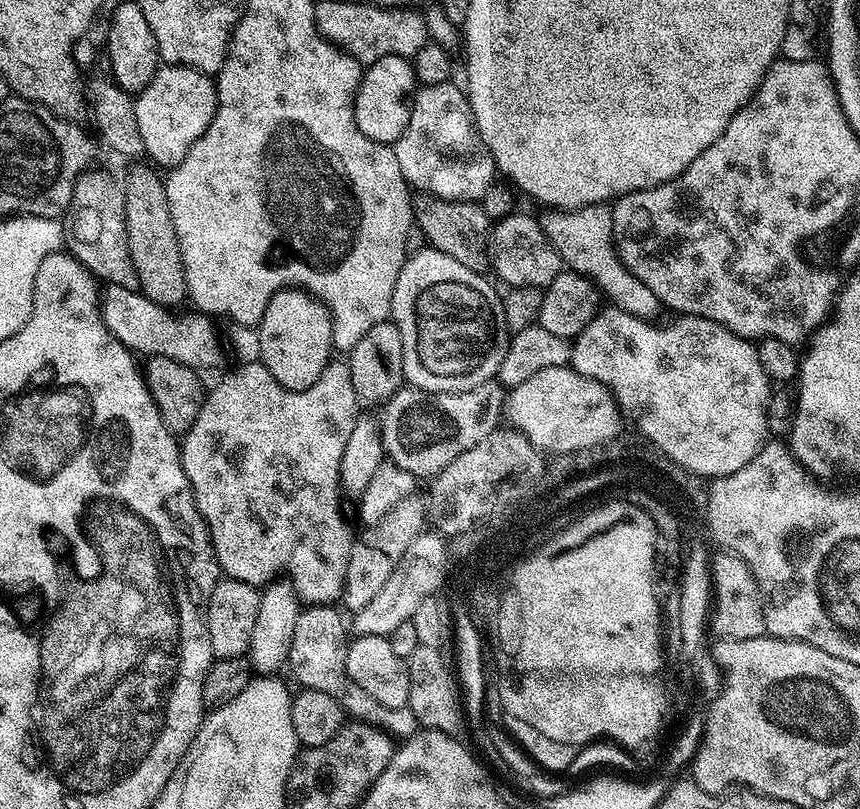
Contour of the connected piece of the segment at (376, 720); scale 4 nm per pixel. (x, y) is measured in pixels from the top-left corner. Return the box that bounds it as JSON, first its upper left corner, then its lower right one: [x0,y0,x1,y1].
[287,605,420,738]

